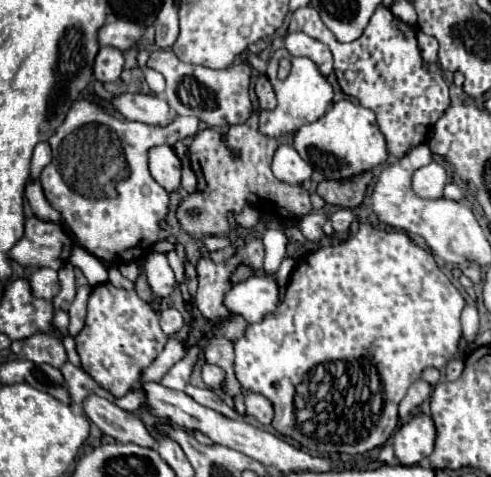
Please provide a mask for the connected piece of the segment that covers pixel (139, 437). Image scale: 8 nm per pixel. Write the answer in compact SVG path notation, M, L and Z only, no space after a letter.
M98 395L86 397L82 407L88 419L96 423L104 435L116 439L118 443L136 443L148 449L156 445L156 439L152 437L152 433L146 429L144 421L136 413L124 411L118 405Z

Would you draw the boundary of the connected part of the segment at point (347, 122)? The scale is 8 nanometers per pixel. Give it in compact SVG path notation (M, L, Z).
M342 99L314 123L302 125L294 133L294 149L326 179L348 179L362 171L368 171L388 159L386 141L376 125L376 117L370 109Z

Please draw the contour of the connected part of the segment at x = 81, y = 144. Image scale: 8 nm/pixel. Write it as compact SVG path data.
M74 101L64 117L64 123L50 137L52 161L42 169L40 183L48 203L62 215L66 225L70 225L76 241L86 251L90 251L104 263L128 263L142 259L152 249L158 239L158 221L164 219L168 211L168 193L154 181L150 171L146 171L146 153L154 145L174 145L186 137L196 135L198 123L200 121L196 117L174 115L174 121L168 125L144 125L118 119L92 101Z

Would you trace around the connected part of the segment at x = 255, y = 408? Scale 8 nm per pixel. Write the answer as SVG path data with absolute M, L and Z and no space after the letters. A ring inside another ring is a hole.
M246 393L246 415L254 417L260 425L268 427L274 413L272 413L272 403L256 393Z

